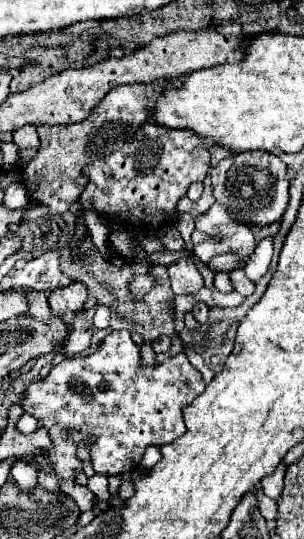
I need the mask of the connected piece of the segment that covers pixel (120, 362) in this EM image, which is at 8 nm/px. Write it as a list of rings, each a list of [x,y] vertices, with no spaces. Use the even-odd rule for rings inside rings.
[[[119,330],[119,332],[111,332],[99,344],[97,352],[89,356],[65,358],[59,366],[55,366],[49,372],[45,380],[37,380],[27,386],[21,406],[27,414],[39,420],[39,426],[49,428],[51,440],[53,440],[53,450],[49,452],[49,458],[55,466],[55,472],[53,474],[39,472],[39,484],[45,490],[61,494],[59,480],[75,480],[77,472],[81,470],[81,462],[75,456],[79,442],[83,442],[89,448],[95,472],[105,476],[115,476],[115,474],[123,474],[137,468],[147,446],[163,446],[173,442],[177,436],[185,434],[181,408],[205,390],[201,372],[191,366],[191,362],[183,352],[169,358],[161,366],[141,366],[139,360],[141,360],[139,346],[131,340],[131,332]],[[87,438],[95,438],[95,442],[87,444]]]

